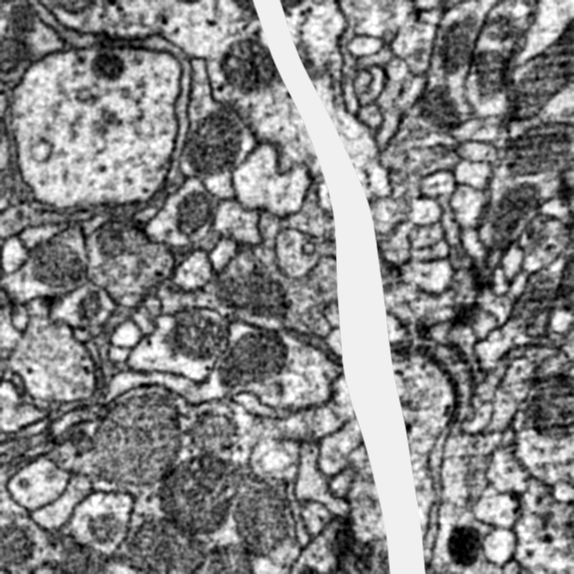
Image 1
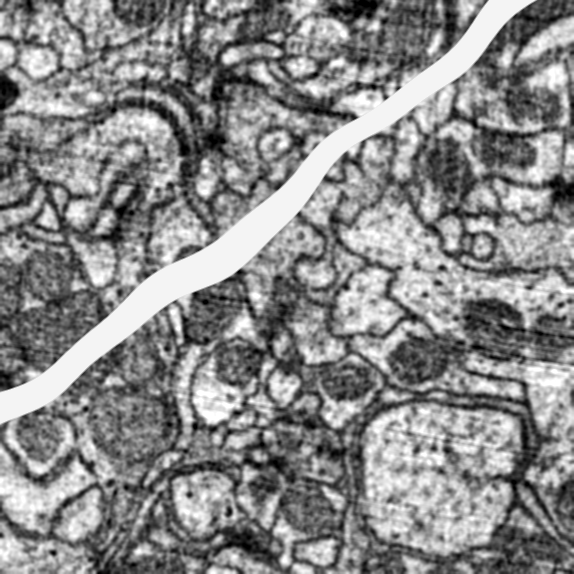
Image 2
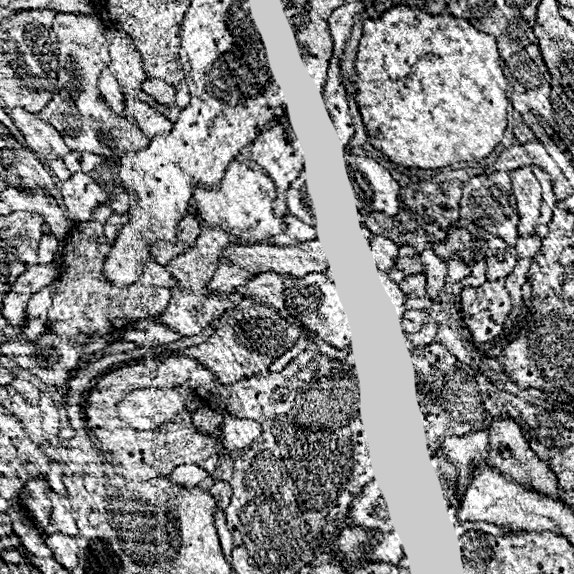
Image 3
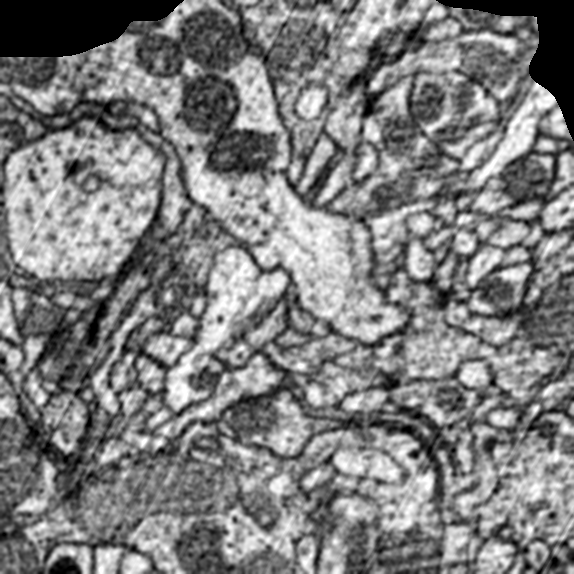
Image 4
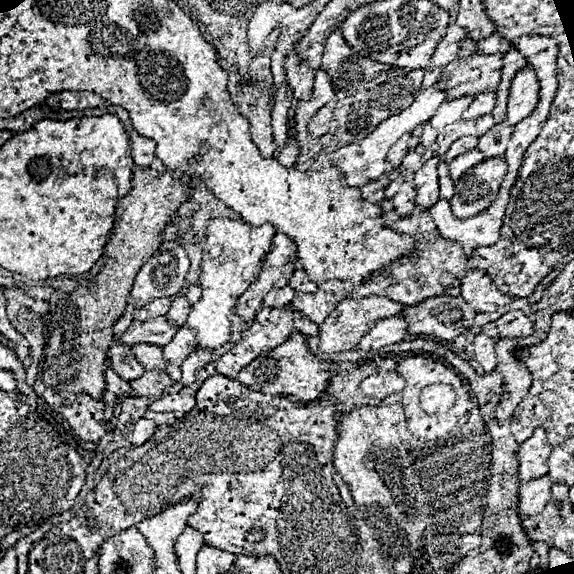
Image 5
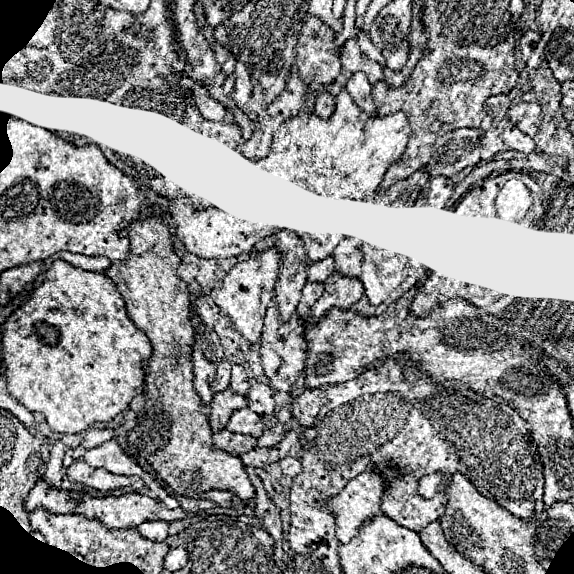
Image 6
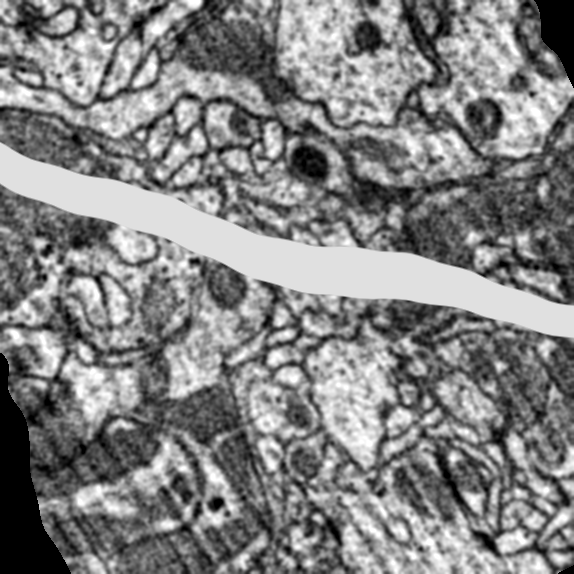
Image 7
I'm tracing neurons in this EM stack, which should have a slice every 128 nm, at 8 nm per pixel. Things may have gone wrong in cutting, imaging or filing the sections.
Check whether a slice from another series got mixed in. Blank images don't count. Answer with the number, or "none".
none

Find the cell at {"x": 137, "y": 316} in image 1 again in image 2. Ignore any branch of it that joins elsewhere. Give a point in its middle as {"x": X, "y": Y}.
{"x": 244, "y": 418}

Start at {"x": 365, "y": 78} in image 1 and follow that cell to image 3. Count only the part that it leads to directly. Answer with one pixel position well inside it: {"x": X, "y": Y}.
{"x": 163, "y": 93}

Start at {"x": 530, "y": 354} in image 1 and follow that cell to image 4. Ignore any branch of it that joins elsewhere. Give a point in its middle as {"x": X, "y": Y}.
{"x": 500, "y": 418}

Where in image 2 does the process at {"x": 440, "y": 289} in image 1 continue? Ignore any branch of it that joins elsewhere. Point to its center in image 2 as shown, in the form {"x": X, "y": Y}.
{"x": 275, "y": 141}

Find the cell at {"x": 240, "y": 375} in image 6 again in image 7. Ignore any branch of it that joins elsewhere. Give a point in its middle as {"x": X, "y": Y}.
{"x": 240, "y": 160}

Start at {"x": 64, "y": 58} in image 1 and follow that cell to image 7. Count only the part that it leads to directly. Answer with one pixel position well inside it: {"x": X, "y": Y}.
{"x": 349, "y": 46}

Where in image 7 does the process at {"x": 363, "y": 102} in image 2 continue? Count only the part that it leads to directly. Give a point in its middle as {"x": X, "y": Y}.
{"x": 399, "y": 419}

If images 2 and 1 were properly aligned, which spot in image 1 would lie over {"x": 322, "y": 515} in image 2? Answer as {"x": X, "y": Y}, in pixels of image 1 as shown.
{"x": 54, "y": 248}

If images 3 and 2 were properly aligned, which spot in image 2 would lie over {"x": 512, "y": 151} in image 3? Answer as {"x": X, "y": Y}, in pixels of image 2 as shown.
{"x": 365, "y": 544}

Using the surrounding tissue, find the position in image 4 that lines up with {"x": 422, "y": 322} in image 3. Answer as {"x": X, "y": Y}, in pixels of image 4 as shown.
{"x": 128, "y": 429}

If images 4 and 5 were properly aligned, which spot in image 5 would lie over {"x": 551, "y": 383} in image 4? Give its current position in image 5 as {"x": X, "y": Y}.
{"x": 550, "y": 274}

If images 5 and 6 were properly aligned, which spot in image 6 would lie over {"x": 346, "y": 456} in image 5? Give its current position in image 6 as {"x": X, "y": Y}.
{"x": 459, "y": 362}

